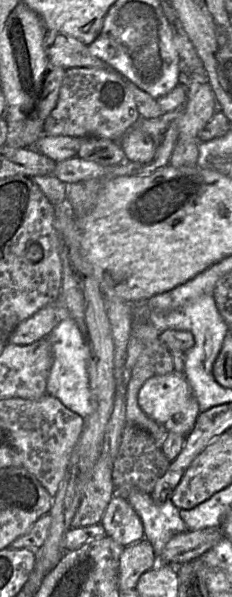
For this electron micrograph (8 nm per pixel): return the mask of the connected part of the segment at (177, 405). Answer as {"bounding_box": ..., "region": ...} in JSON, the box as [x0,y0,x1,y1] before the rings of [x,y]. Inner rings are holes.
{"bounding_box":[138,371,200,436],"region":[[[175,371],[147,379],[139,391],[138,403],[144,413],[161,424],[167,432],[183,436],[192,431],[200,412],[199,404],[185,375]]]}

